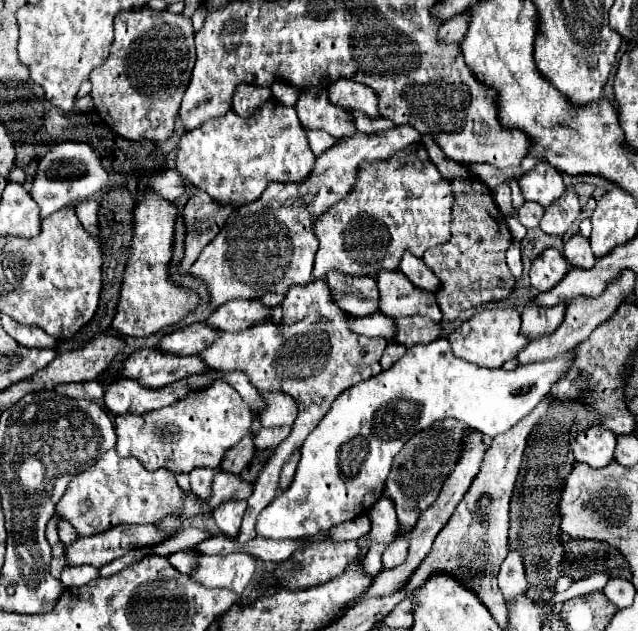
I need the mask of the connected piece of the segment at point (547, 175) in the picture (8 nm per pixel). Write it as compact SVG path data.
M545 161L527 171L519 181L519 187L523 191L525 201L535 201L543 207L549 207L567 191L561 173Z

